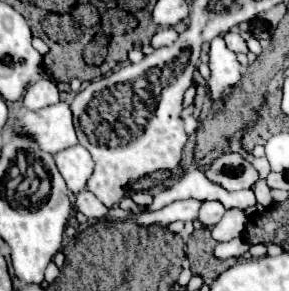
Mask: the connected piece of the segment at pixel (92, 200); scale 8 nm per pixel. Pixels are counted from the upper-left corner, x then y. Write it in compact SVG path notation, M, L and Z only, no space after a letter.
M81 190L81 192L77 194L75 208L77 208L81 214L85 214L87 218L91 218L91 220L99 220L99 218L117 218L117 220L124 221L129 215L137 217L141 214L141 212L125 211L119 208L119 206L105 208L89 190Z

